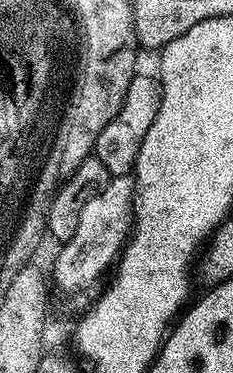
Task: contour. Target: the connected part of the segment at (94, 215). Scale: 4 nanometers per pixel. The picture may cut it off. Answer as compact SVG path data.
M129 176L110 177L107 188L99 196L91 196L79 212L79 224L75 224L75 236L60 245L61 259L56 267L56 279L61 292L81 290L89 286L105 269L116 263L135 221L133 199L135 182Z

